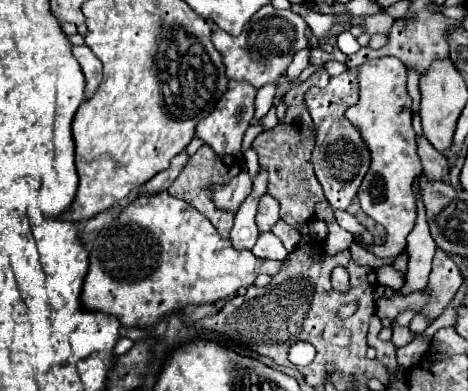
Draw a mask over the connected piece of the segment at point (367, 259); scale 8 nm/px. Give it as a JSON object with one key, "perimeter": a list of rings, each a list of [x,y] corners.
{"perimeter":[[[352,244],[350,246],[350,254],[356,260],[356,264],[360,264],[360,266],[380,268],[380,266],[386,266],[386,262],[390,262],[390,258],[376,258],[374,254],[370,254],[366,248],[362,248],[358,244]]]}

